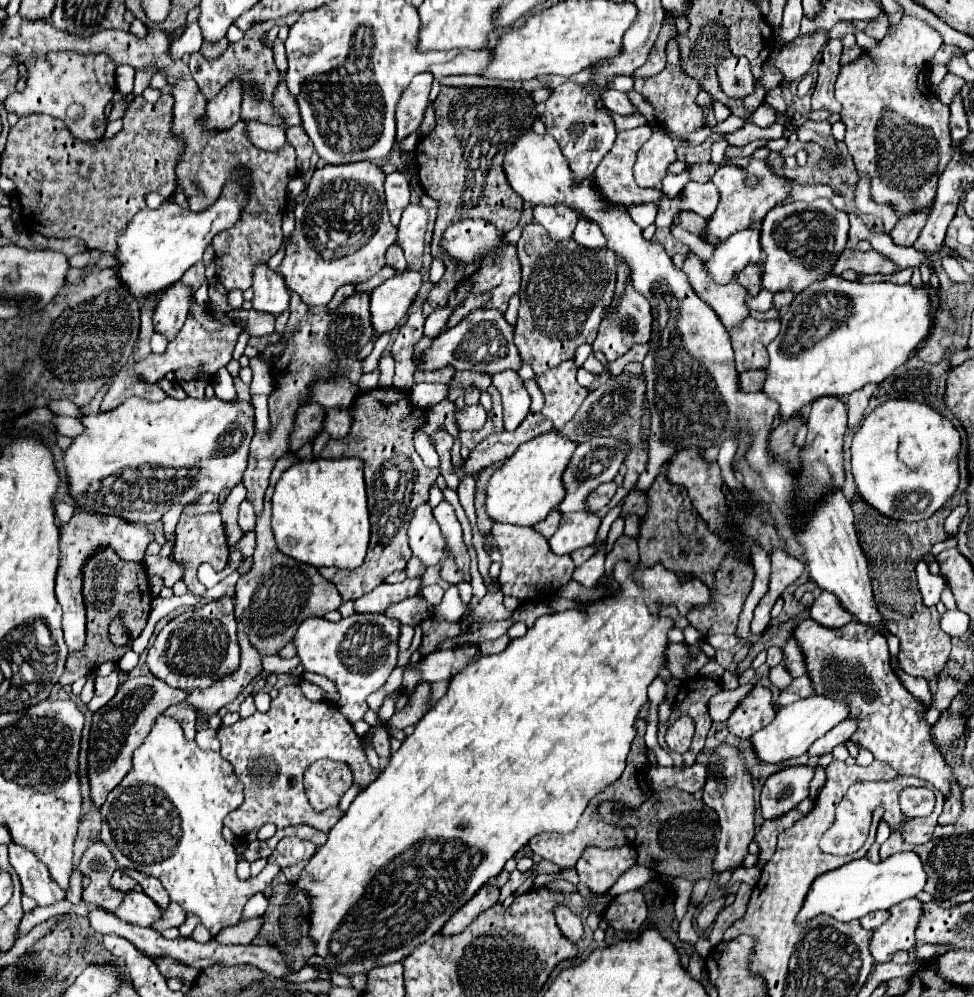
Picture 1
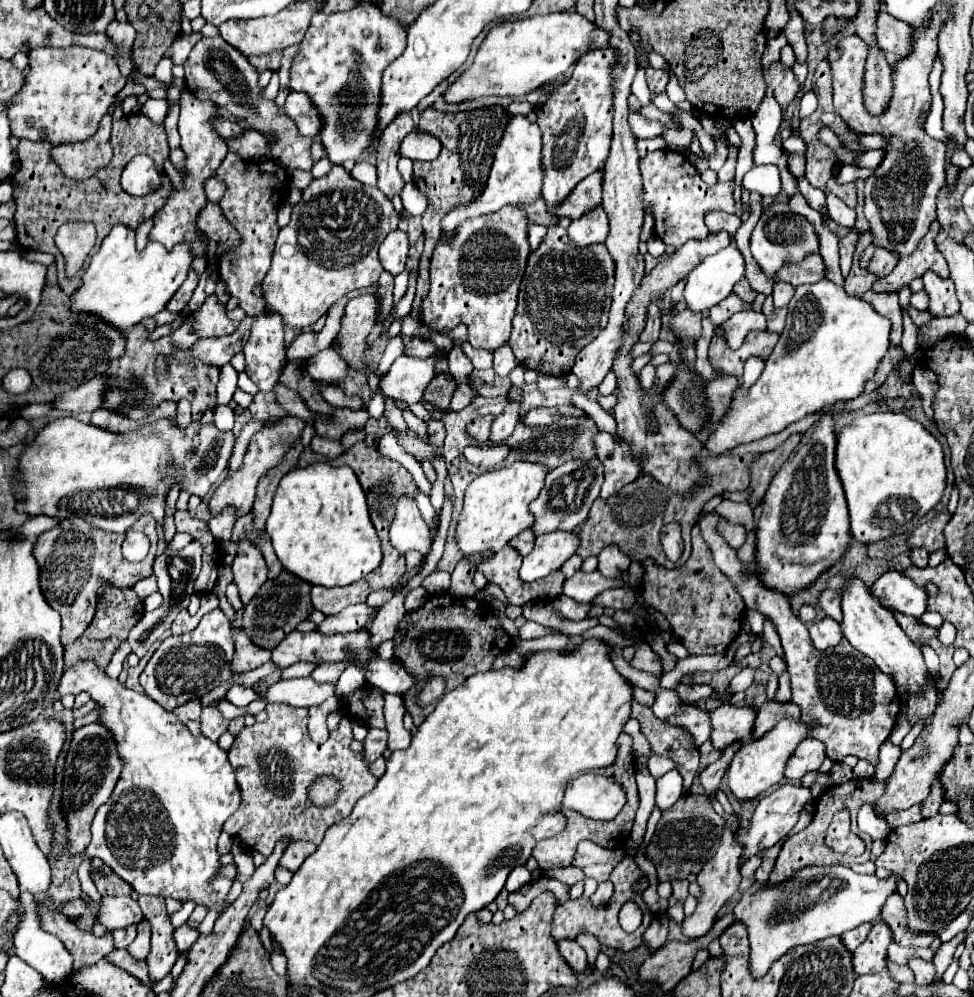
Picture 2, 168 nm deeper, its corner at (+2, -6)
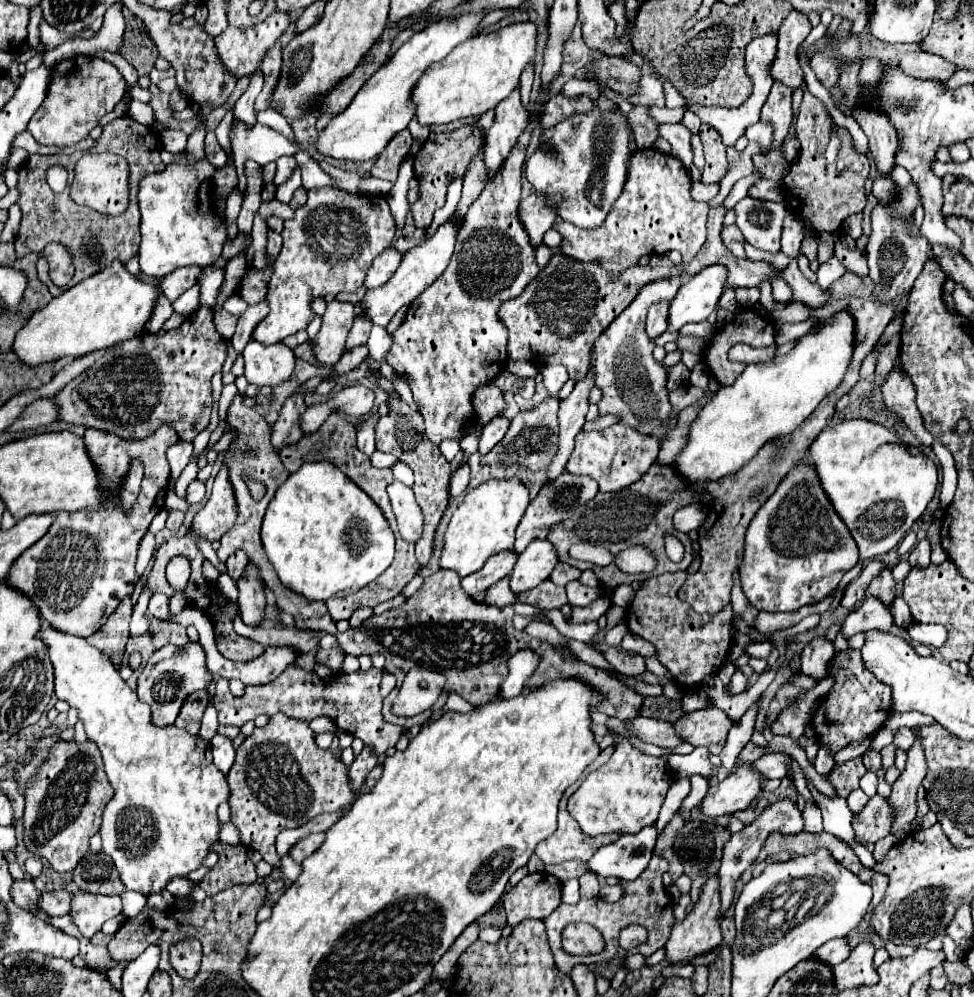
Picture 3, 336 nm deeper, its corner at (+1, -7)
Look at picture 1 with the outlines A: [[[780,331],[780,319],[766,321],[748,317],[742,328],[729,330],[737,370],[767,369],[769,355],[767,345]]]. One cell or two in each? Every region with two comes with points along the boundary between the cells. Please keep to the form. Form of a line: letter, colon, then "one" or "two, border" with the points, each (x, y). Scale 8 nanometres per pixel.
A: one

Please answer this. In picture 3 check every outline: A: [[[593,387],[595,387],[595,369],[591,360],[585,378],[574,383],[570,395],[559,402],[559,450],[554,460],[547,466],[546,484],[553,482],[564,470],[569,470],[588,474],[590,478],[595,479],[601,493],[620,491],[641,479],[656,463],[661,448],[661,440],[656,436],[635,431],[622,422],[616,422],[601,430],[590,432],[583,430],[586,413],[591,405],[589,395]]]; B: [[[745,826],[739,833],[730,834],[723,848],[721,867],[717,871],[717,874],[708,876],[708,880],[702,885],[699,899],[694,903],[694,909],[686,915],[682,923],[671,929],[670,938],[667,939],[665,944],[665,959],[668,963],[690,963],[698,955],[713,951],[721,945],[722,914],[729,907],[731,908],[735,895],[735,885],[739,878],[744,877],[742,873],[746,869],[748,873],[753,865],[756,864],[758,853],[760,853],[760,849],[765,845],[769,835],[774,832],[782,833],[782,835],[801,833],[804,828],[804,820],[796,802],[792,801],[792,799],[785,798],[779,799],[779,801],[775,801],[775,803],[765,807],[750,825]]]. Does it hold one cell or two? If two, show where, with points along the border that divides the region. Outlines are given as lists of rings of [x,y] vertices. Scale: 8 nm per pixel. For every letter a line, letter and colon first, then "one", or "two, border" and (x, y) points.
A: two, border (582, 430), (574, 438), (574, 446), (567, 459), (565, 469)
B: two, border (717, 874), (720, 894), (721, 914)

